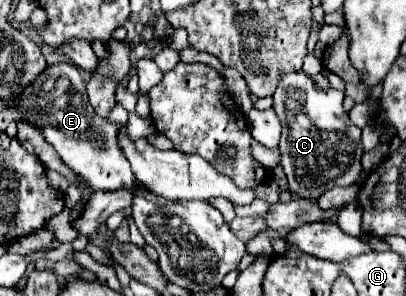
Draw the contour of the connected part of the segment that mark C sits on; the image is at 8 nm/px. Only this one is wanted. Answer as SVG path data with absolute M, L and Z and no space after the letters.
M307 55L303 61L303 69L299 73L287 73L281 79L281 83L273 95L273 109L283 125L279 151L281 151L281 167L289 179L289 191L295 193L297 197L311 199L311 201L317 201L321 197L321 193L325 193L333 187L349 187L351 183L361 185L365 179L363 167L361 167L361 155L363 155L361 129L351 123L347 111L343 109L343 97L345 97L343 91L335 91L335 89L323 91L307 77L307 75L319 73L319 69L323 69L321 61L315 55Z

